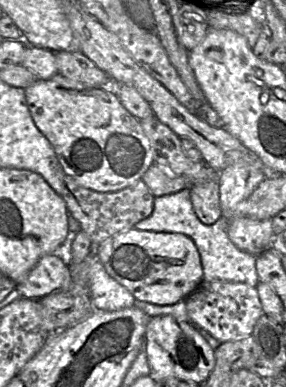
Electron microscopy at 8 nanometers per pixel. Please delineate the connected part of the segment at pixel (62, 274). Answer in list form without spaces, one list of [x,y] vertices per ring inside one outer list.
[[[54,254],[40,258],[16,289],[20,298],[41,299],[55,291],[68,289],[71,282],[66,263]]]

